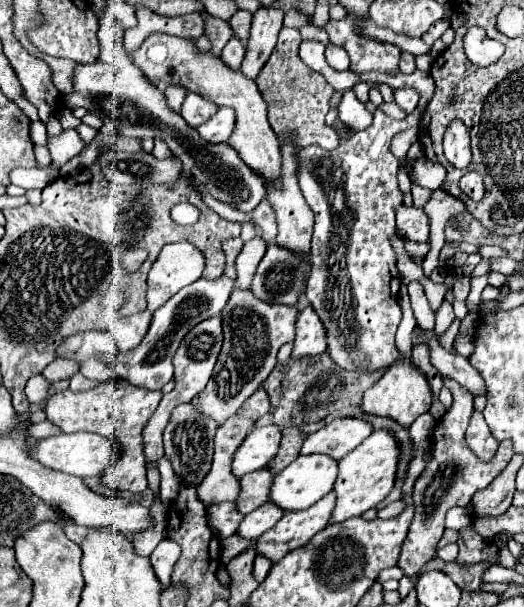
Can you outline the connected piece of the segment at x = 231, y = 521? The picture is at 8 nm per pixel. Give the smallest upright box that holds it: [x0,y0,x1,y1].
[207,501,243,539]

